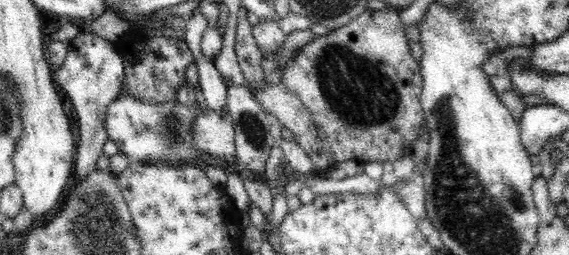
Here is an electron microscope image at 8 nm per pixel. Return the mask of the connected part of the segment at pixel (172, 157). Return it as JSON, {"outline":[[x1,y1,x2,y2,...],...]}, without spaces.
{"outline":[[119,95,119,97,107,107,106,119,106,133,108,139,111,139,117,144,120,152,124,153,128,162,143,163,144,165,180,165,182,161,190,161,190,159,198,159,200,155,204,155,204,152,200,153,200,150,194,146,194,119,201,115,202,107,200,103,196,101,193,105,186,105,180,102,156,102,152,103,146,99,137,99,130,95]]}

